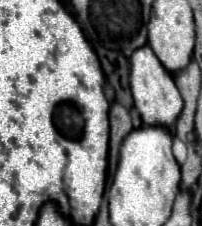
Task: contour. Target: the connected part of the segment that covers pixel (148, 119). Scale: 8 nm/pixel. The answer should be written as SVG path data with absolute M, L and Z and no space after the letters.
M148 44L134 50L130 56L130 86L134 106L138 108L144 124L170 124L170 128L174 126L178 112L182 112L182 96L174 84L172 74L162 66L162 62L156 58Z

